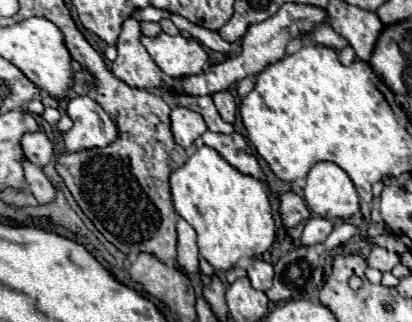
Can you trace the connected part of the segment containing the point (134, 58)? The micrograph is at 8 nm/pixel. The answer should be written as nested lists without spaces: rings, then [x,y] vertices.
[[[132,17],[126,19],[116,43],[118,57],[112,63],[112,73],[130,87],[152,91],[152,87],[160,87],[160,83],[164,83],[166,75],[146,53],[140,37],[140,23]]]

